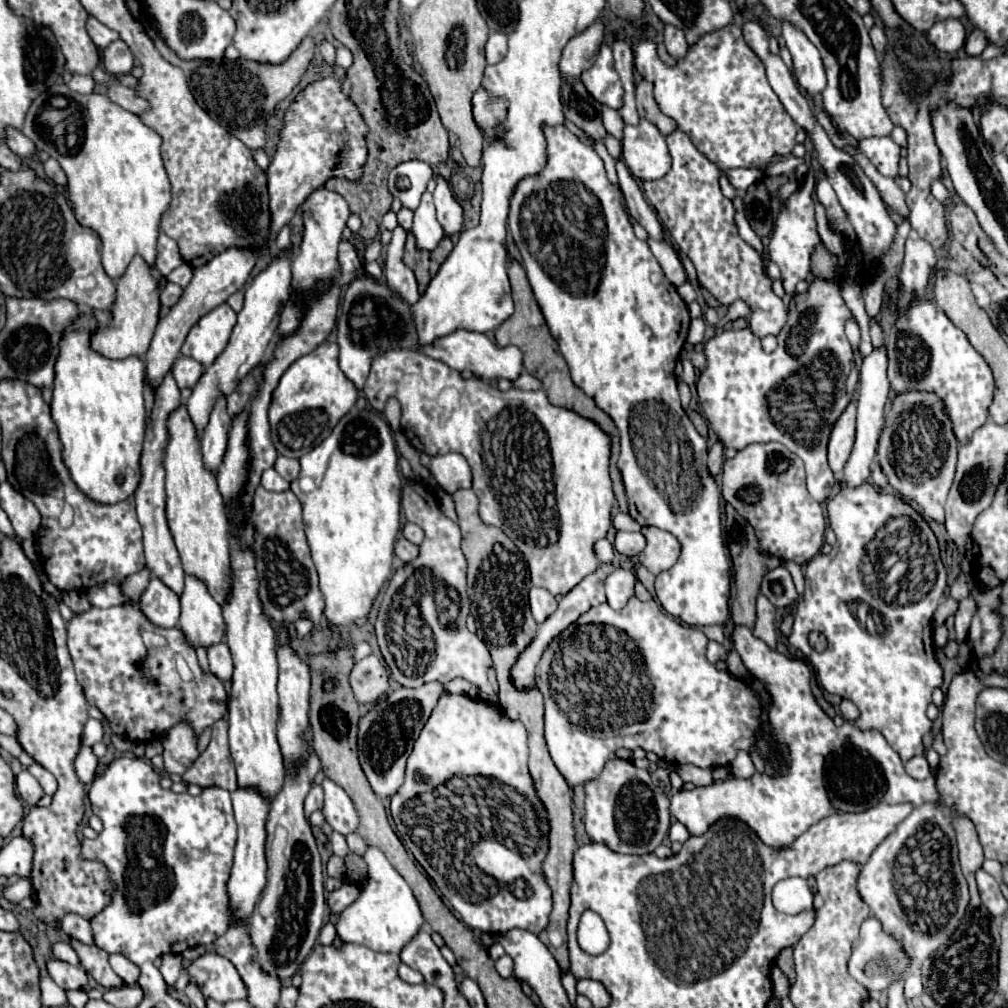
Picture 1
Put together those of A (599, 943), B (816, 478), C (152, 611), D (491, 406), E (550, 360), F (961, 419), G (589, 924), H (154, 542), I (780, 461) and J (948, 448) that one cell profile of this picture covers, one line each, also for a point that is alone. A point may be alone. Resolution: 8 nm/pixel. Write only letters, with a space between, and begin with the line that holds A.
A G
B
C
D
E
F
H
I
J

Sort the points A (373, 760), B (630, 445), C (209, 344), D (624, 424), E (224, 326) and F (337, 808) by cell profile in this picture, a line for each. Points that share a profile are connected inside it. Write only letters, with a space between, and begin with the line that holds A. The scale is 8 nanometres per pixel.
A
B D
C E
F

